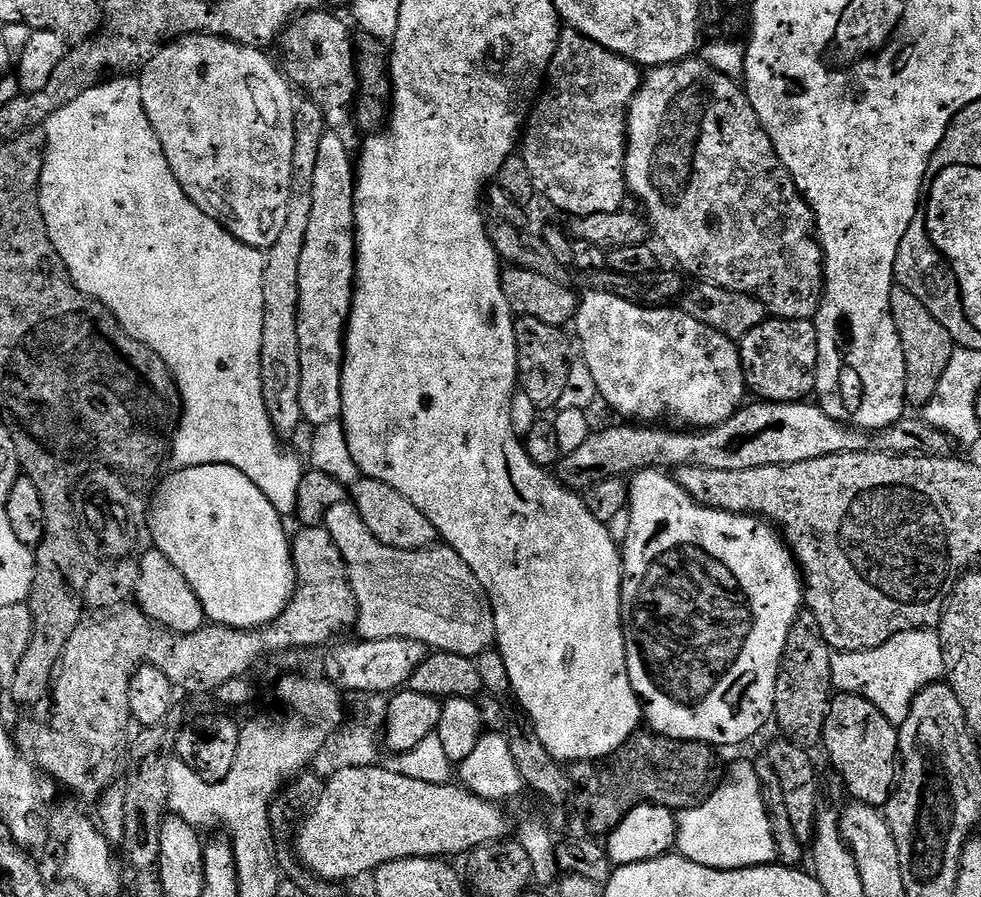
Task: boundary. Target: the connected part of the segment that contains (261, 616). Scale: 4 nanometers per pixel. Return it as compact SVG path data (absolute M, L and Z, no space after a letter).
M203 464L193 468L172 470L172 473L157 486L156 493L152 496L152 505L149 506L148 512L146 511L146 532L149 537L152 535L152 540L156 543L153 544L155 551L166 554L166 558L170 558L170 562L174 562L174 566L178 566L178 570L182 570L182 578L186 578L186 582L190 582L190 590L194 590L194 594L198 594L198 602L202 602L205 617L211 623L221 624L227 628L247 628L249 630L267 628L284 613L286 606L292 601L298 581L296 567L292 561L292 541L289 533L284 533L284 524L286 524L285 517L278 514L278 510L270 502L270 498L266 498L266 494L262 494L262 490L258 490L258 486L254 486L254 482L250 482L250 478L246 478L246 474L242 474L242 470L225 464Z

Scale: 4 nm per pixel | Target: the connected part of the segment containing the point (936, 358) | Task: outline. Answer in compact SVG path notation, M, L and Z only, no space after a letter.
M899 286L893 287L890 294L890 306L906 358L906 394L904 398L911 407L913 404L916 410L923 410L938 390L938 382L942 382L942 374L946 374L946 366L950 366L950 358L954 351L954 336L953 333L946 330L946 326L942 326L942 322L938 322L938 318L934 318L934 314L930 314L930 310L926 310L926 306L922 306L922 302L918 302L918 298L914 298L914 294L910 294L910 290Z

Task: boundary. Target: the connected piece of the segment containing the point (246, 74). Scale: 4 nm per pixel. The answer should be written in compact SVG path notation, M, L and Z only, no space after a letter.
M196 35L182 37L158 50L154 58L139 73L142 90L142 106L146 110L146 118L150 118L150 126L154 126L154 134L158 134L158 142L162 142L162 150L166 154L166 162L170 162L170 170L174 170L174 178L186 190L186 194L194 202L194 206L207 209L208 216L214 218L234 238L238 238L246 246L267 250L278 242L282 234L282 226L286 226L286 210L288 199L292 193L292 159L294 158L294 114L296 104L292 100L293 89L286 79L285 73L272 65L267 51L242 46L233 40L223 40L217 36Z

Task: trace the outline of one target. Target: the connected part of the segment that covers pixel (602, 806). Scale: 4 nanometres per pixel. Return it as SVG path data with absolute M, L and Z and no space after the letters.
M651 730L637 731L612 756L595 762L581 762L570 768L574 804L592 834L607 834L639 804L660 804L663 808L696 808L696 800L712 788L712 772L704 776L704 764L712 768L712 752L700 744L674 742Z

